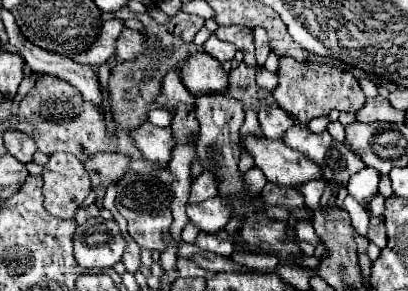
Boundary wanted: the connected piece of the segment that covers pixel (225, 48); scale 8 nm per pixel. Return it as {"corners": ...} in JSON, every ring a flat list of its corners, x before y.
{"corners":[[210,35,210,39,208,39,208,43,206,43,206,47,208,47,208,55,212,55,212,57,216,57,218,61,228,61,228,59,234,59,234,53,236,53,236,47,232,45,232,43,226,43,226,41,220,41,218,37,214,37,214,35]]}

